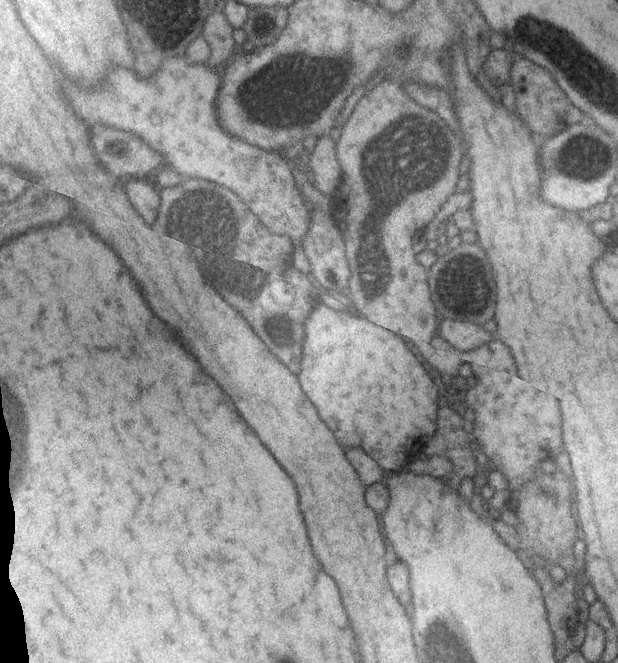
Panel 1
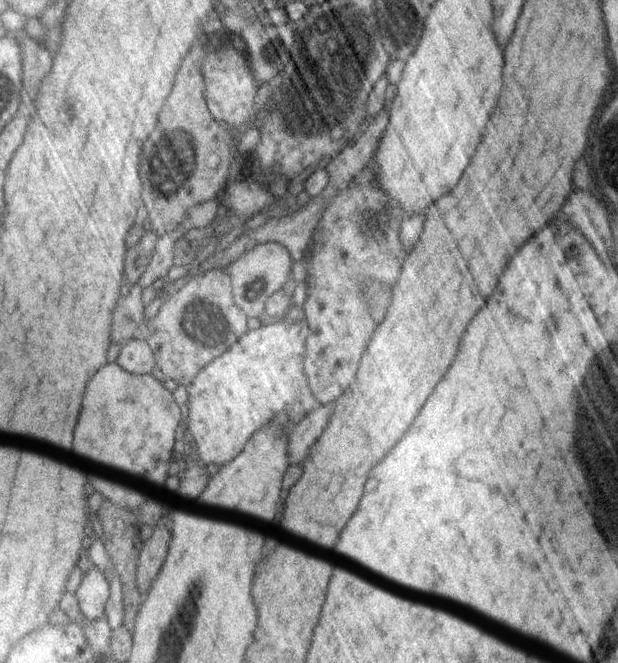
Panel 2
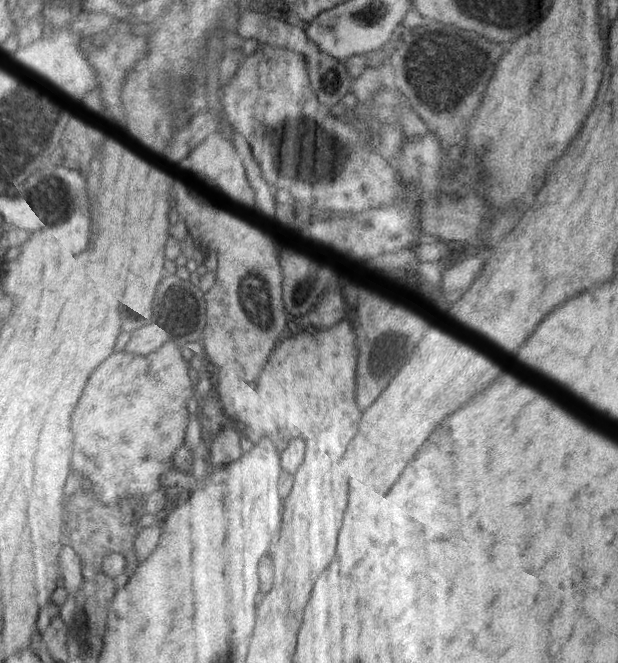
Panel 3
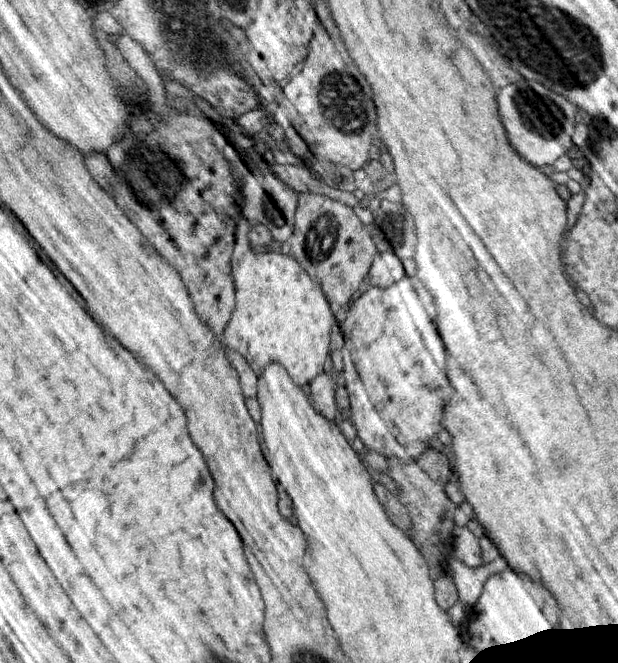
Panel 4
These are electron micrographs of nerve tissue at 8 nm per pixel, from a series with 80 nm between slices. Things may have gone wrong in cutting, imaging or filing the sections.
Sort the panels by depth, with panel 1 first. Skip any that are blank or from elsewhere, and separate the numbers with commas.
1, 3, 4, 2

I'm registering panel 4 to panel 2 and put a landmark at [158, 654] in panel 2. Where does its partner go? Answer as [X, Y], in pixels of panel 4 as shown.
[409, 607]

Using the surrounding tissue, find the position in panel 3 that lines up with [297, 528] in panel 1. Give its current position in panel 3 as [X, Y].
[347, 521]

